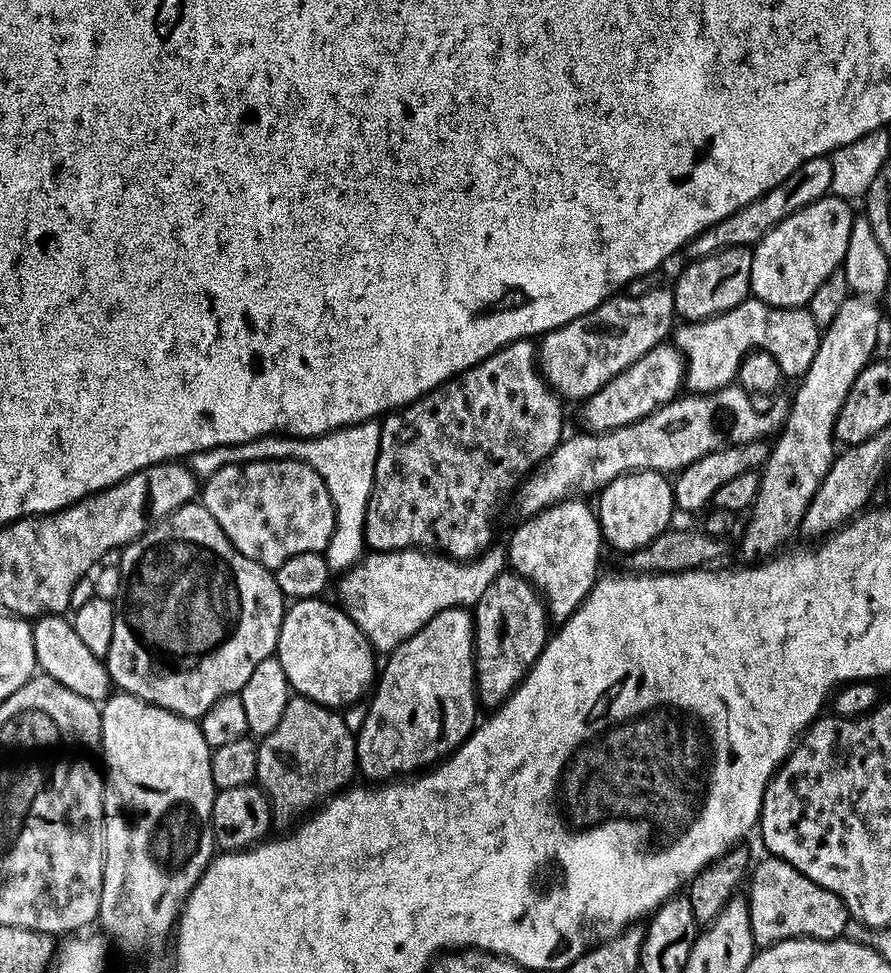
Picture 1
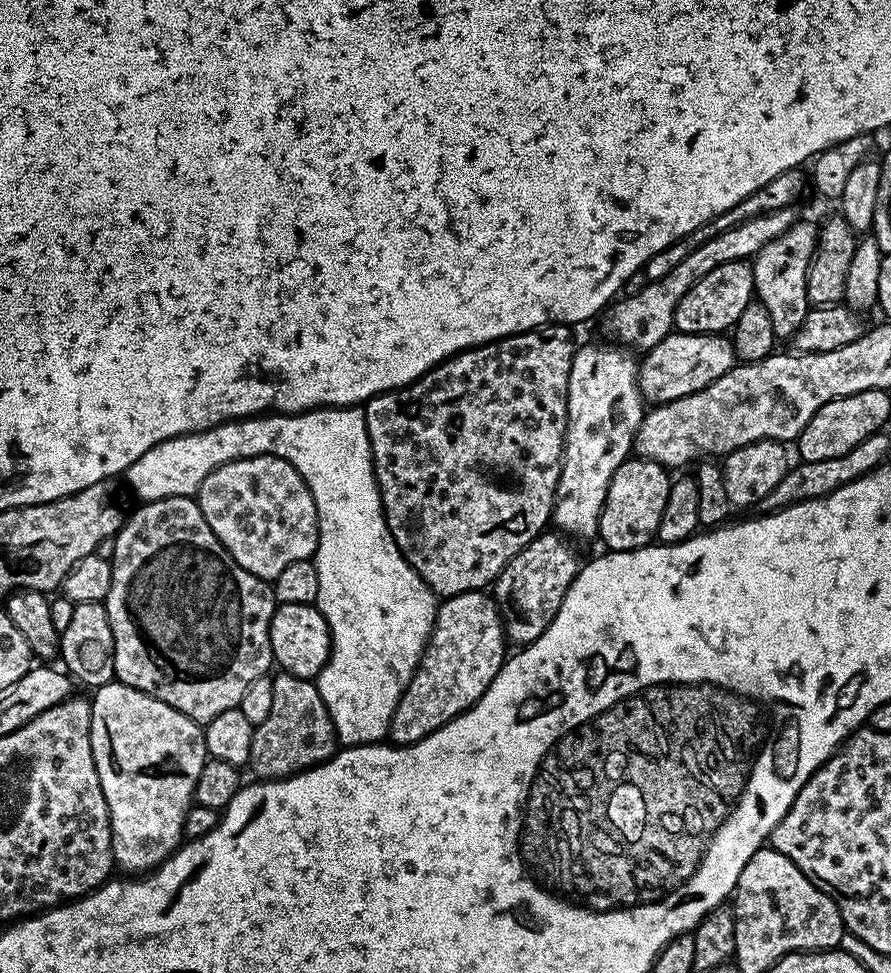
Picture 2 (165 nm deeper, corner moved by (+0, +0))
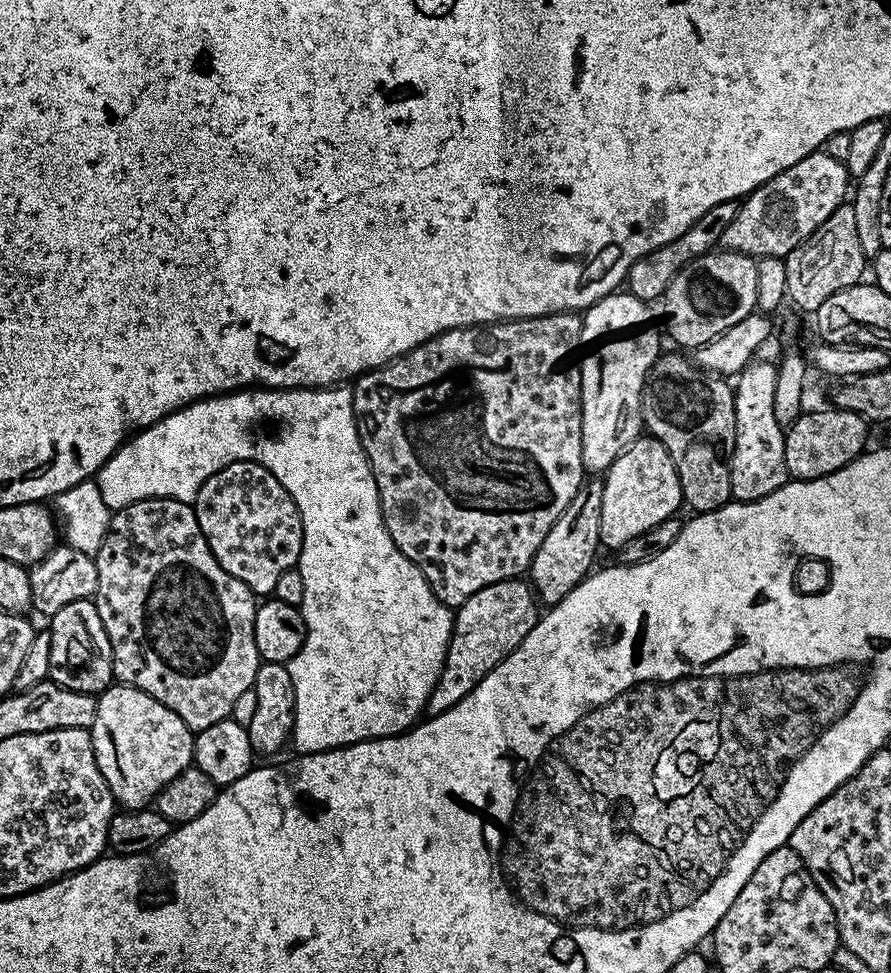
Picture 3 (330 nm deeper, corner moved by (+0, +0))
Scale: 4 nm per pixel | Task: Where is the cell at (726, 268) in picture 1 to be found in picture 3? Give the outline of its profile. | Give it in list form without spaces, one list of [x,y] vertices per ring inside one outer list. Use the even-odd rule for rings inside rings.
[[[713,250],[690,261],[685,268],[678,270],[678,274],[674,274],[674,282],[670,282],[662,297],[663,327],[666,332],[668,327],[674,343],[681,344],[676,346],[695,350],[756,311],[757,298],[756,260],[741,252]]]

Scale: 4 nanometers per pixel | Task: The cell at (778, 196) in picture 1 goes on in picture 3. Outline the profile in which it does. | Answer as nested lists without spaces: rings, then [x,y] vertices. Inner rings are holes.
[[[734,200],[722,202],[718,206],[706,210],[706,214],[702,214],[702,218],[698,218],[698,222],[694,222],[694,226],[690,226],[690,230],[686,230],[686,234],[678,234],[678,238],[674,238],[674,242],[666,242],[654,250],[650,250],[645,256],[639,256],[628,271],[626,291],[634,298],[645,302],[659,301],[670,286],[670,282],[674,282],[674,274],[678,274],[678,270],[682,270],[690,261],[706,255],[719,245],[726,226],[730,226],[730,222],[738,214],[740,207],[741,205]]]

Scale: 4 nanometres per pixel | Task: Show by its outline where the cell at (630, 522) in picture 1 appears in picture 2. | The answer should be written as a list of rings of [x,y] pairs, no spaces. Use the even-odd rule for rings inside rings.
[[[629,458],[622,466],[618,466],[618,470],[614,470],[614,478],[610,478],[606,502],[600,515],[598,536],[604,539],[603,547],[613,552],[633,552],[636,548],[649,547],[658,530],[658,522],[662,522],[662,509],[666,507],[666,494],[671,485],[669,469],[653,460]]]

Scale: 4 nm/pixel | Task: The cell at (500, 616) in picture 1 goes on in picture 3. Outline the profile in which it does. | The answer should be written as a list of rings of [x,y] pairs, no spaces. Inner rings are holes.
[[[585,479],[578,494],[574,494],[570,506],[566,506],[558,522],[550,526],[550,534],[542,538],[542,546],[538,546],[530,565],[530,583],[541,605],[551,606],[562,602],[562,598],[566,598],[566,594],[570,594],[570,590],[574,590],[574,586],[581,584],[584,577],[593,571],[597,563],[596,551],[602,548],[600,531],[603,493],[603,479]]]

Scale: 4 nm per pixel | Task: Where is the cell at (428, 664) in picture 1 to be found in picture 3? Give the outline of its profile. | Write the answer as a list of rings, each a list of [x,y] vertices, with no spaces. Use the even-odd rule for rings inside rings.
[[[513,578],[478,590],[462,607],[455,609],[452,621],[452,637],[448,643],[448,653],[440,671],[438,682],[428,698],[428,716],[437,716],[453,708],[498,662],[502,662],[535,626],[538,619],[538,597],[531,583]]]

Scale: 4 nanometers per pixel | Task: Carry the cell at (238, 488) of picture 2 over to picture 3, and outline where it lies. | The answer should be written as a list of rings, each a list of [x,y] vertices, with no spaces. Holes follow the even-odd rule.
[[[236,460],[218,470],[198,490],[194,501],[198,526],[222,570],[234,574],[260,598],[273,595],[278,577],[297,567],[302,554],[302,518],[294,498],[255,460]]]

